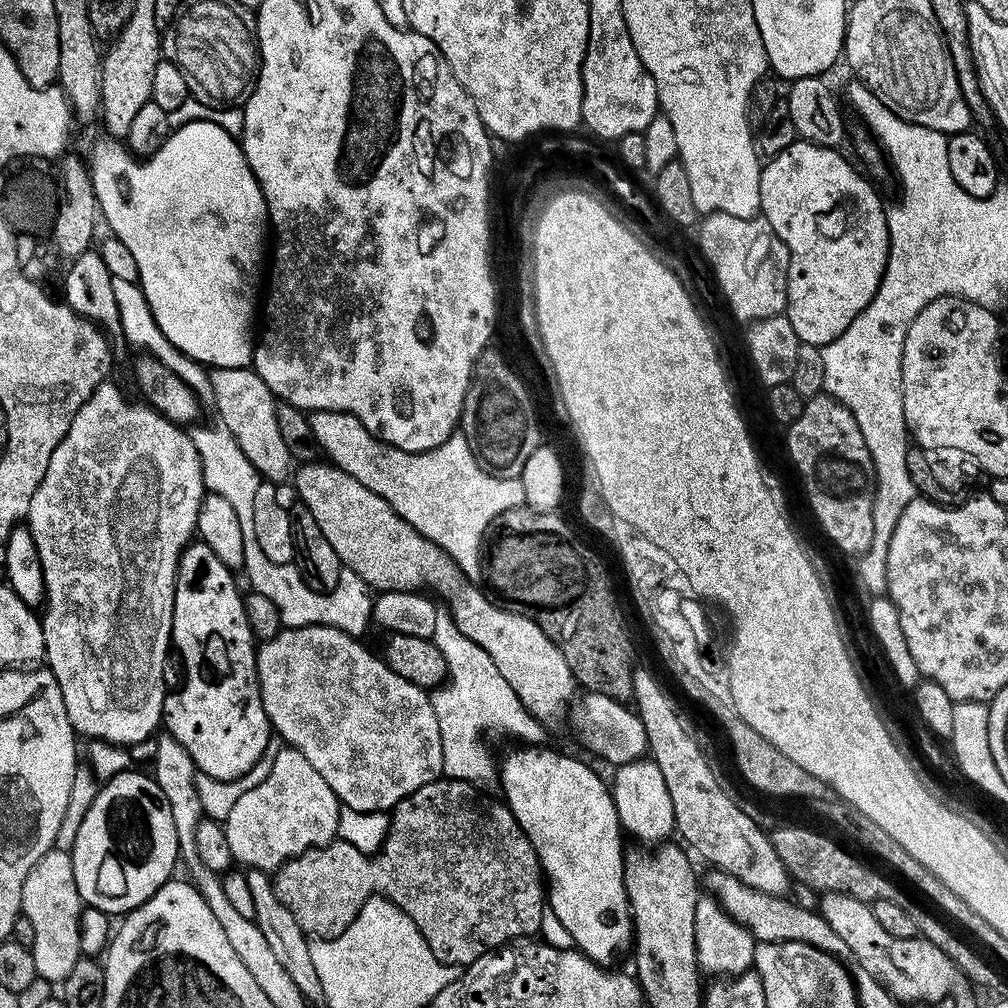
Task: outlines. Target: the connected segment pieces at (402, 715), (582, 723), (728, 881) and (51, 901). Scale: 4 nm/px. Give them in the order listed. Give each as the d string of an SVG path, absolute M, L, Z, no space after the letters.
M311 624L305 628L284 628L274 638L263 641L256 650L256 680L260 684L262 706L268 715L269 725L284 739L285 745L296 748L326 778L326 786L334 790L341 805L349 813L354 812L383 812L395 808L402 798L414 794L422 786L441 779L444 771L442 762L442 734L438 730L438 718L434 714L431 695L425 689L419 688L414 682L394 674L379 655L376 656L368 648L360 645L361 641L354 636L347 636L341 628L332 628L328 624Z
M585 691L583 694L577 695L570 705L570 724L572 720L572 728L576 731L577 738L594 755L601 756L606 763L612 764L611 766L629 764L631 760L639 760L648 752L648 739L646 738L644 723L640 720L639 715L633 709L631 712L628 707L627 703L615 700L614 698L606 698L606 694L598 694L597 692L590 691Z
M712 870L709 873L707 891L715 896L716 901L759 943L769 944L789 940L809 944L837 958L845 955L846 942L842 942L842 938L838 938L838 934L830 930L830 926L824 921L819 911L804 910L784 896L771 896L754 890L725 872Z
M52 847L49 852L42 854L38 862L26 874L26 882L22 886L22 902L20 903L22 915L30 918L34 926L34 966L39 979L62 982L74 970L74 962L82 959L80 950L80 914L82 901L78 894L78 886L74 882L74 866L72 865L72 853Z

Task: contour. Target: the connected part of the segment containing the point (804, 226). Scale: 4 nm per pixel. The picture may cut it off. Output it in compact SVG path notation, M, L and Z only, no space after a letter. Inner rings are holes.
M797 139L796 143L786 146L786 150L771 157L760 169L760 212L788 248L786 315L800 343L812 344L818 349L837 340L846 326L850 326L850 322L854 322L854 318L870 306L888 261L886 204L872 189L873 181L842 153L835 148Z

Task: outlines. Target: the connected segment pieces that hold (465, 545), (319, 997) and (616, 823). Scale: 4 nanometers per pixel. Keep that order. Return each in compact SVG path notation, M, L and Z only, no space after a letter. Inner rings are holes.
M313 412L307 417L310 422L310 430L312 431L312 437L316 440L317 447L322 451L328 453L327 459L342 471L350 474L351 477L357 478L358 482L361 482L362 486L366 486L368 490L374 491L383 500L387 501L388 505L400 517L408 524L414 526L419 533L436 545L438 545L453 561L458 565L460 571L471 580L477 579L477 575L482 572L482 552L480 556L480 544L482 542L482 536L484 532L493 525L496 519L499 519L502 513L508 509L514 509L523 507L525 505L524 500L524 487L519 477L514 479L500 479L497 476L490 475L481 465L477 462L477 458L473 453L472 447L469 446L468 439L465 437L464 432L459 430L453 432L452 436L447 439L442 446L431 448L429 451L424 452L410 452L404 450L398 450L397 447L392 447L388 443L382 443L376 436L371 435L362 422L358 422L356 416L350 415L348 412Z
M248 868L246 875L250 882L250 894L254 897L255 922L258 930L262 930L271 952L278 957L278 962L286 970L286 974L294 978L294 986L298 986L309 1005L323 1005L322 982L319 981L314 962L310 959L309 937L302 930L302 926L294 922L294 914L290 914L290 910L286 910L286 906L278 902L278 894L274 894L272 876L269 873L261 872L258 868Z
M520 746L504 761L498 764L498 781L504 791L507 811L520 824L520 831L528 835L534 846L536 859L546 877L546 904L556 915L556 920L568 931L573 945L584 955L603 966L611 965L611 960L619 952L633 947L634 929L628 907L628 895L624 889L623 867L626 848L620 845L616 835L621 835L620 819L616 813L616 803L612 801L609 785L600 781L600 776L592 768L587 768L572 756L563 756L549 746Z

